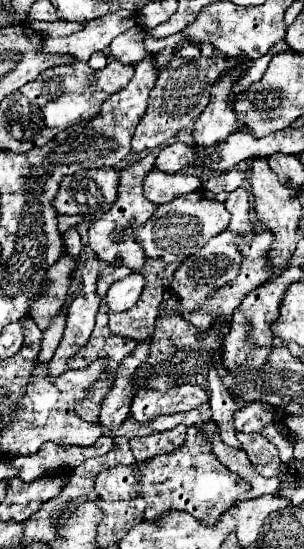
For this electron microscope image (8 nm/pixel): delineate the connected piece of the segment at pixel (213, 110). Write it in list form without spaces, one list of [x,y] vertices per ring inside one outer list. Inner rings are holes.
[[[230,71],[214,83],[212,101],[204,109],[204,113],[196,119],[196,125],[192,131],[194,145],[202,145],[202,147],[216,145],[220,141],[226,141],[226,137],[230,133],[246,129],[246,127],[238,125],[238,121],[236,121],[236,113],[232,111],[232,103],[236,99],[236,95],[230,95],[232,85],[240,77],[242,77],[242,73]]]

